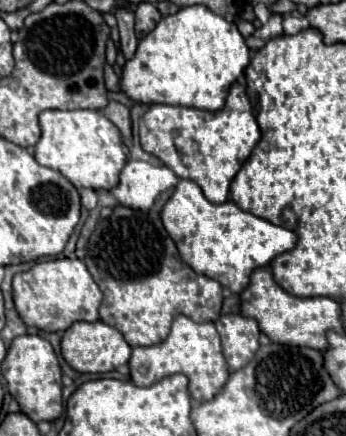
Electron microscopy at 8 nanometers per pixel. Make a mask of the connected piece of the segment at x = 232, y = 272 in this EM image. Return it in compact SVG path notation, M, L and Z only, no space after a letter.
M179 180L173 196L161 212L161 220L185 264L197 274L217 280L221 286L239 294L249 284L249 274L257 266L269 266L277 254L293 250L297 234L283 226L275 226L251 212L241 210L235 202L211 204L193 180Z

